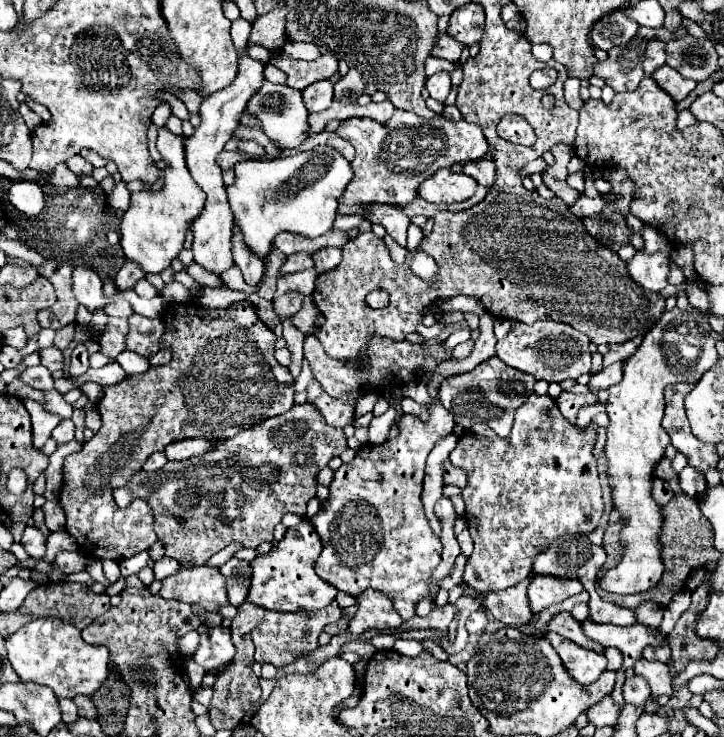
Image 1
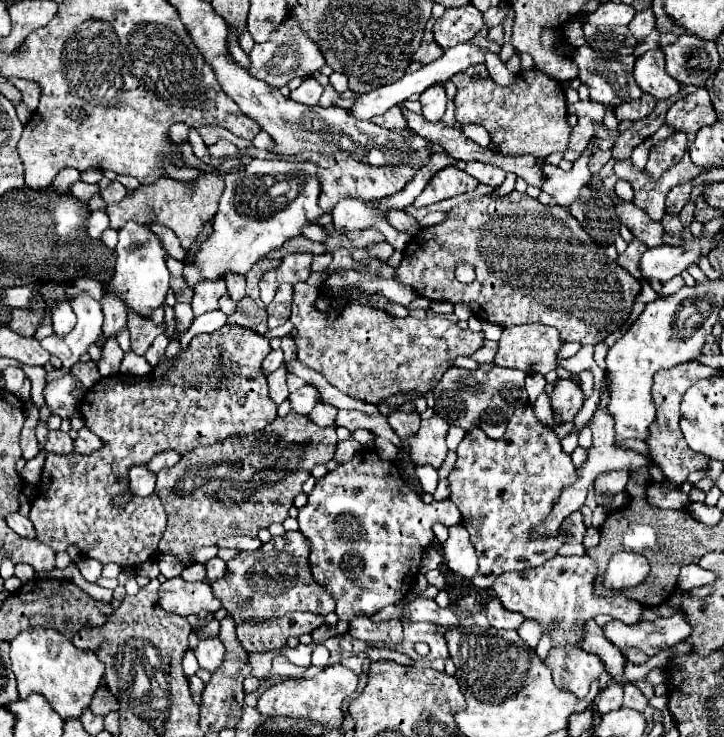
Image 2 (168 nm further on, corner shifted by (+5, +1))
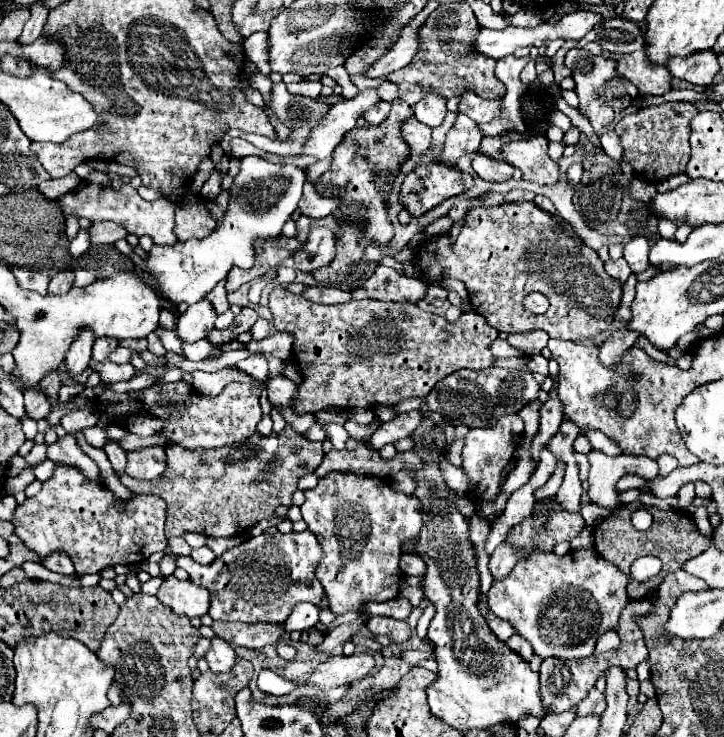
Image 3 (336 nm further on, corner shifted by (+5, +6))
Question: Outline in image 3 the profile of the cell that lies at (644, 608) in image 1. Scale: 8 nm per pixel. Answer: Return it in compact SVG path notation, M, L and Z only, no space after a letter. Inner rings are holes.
M594 548L572 550L566 556L556 556L554 552L534 552L530 558L520 560L520 564L516 564L516 568L512 568L512 572L504 580L492 584L488 592L488 606L492 614L500 616L502 620L508 620L516 628L516 634L528 640L532 644L534 654L542 660L546 660L548 656L572 660L590 656L596 648L598 638L604 632L618 630L620 612L628 604L626 584L628 576L620 572L616 564L604 560Z

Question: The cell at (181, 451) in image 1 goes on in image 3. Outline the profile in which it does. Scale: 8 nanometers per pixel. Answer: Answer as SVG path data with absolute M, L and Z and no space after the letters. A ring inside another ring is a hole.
M150 446L150 448L128 452L126 474L132 478L154 480L164 472L164 468L166 468L164 448L160 446Z

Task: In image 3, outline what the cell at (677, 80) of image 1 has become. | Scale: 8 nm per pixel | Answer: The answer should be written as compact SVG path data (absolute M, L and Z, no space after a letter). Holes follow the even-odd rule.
M636 50L632 54L624 54L618 58L616 72L630 80L640 94L662 96L670 92L670 72L664 66L652 64L644 50Z

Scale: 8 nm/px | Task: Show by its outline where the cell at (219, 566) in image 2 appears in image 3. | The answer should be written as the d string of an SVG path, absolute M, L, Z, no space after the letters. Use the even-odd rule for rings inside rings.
M202 546L202 548L194 548L194 550L190 552L190 558L196 560L198 564L210 564L216 556L214 556L214 552L212 552L208 546Z

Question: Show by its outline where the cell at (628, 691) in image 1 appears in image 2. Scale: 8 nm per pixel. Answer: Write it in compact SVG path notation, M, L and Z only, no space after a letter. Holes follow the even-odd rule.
M608 685L604 691L600 691L592 703L592 711L598 713L608 713L616 711L622 707L622 697L624 697L624 687L622 685Z

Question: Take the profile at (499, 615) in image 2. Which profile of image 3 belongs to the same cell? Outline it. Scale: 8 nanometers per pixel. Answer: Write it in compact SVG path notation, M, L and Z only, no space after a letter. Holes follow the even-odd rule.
M492 612L486 616L486 622L488 622L488 626L490 626L490 630L498 636L498 640L502 640L502 642L506 642L512 634L514 634L514 630L512 630L512 624L508 624L506 620L500 620L498 616L494 616Z

